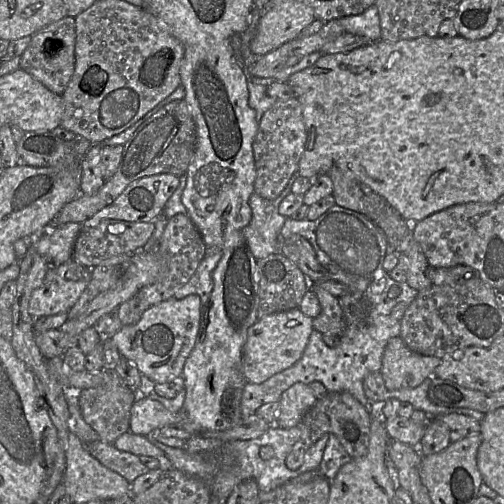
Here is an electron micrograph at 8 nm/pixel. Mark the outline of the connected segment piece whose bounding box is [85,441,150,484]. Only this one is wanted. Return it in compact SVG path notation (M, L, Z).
M94 441L86 444L85 447L104 467L118 473L130 484L140 475L150 471L141 463L139 456L120 451L111 443Z

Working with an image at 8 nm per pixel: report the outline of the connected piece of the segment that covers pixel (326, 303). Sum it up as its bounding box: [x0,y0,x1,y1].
[311,284,345,337]

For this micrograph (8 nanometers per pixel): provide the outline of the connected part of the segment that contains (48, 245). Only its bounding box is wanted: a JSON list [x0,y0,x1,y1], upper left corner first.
[32,223,81,266]

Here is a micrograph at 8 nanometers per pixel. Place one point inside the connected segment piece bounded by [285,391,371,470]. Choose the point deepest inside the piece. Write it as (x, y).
(339, 413)

